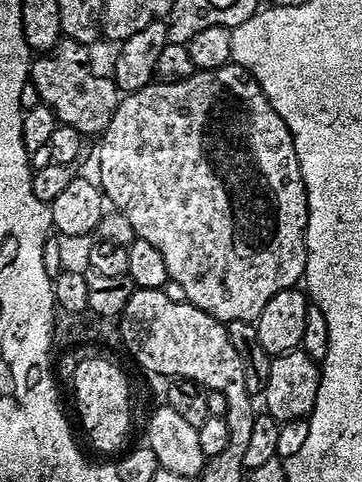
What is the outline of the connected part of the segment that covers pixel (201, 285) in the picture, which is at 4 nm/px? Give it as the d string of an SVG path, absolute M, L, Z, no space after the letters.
M233 61L220 69L211 71L195 70L192 77L175 83L153 82L144 89L123 94L118 101L116 113L112 113L112 121L108 121L106 130L100 136L96 149L112 151L114 167L128 167L128 183L136 187L136 229L137 238L148 241L164 257L164 265L168 265L170 280L181 284L185 290L186 302L196 309L208 313L225 325L232 321L248 321L254 323L260 317L264 305L276 297L284 289L295 286L306 273L306 226L308 225L308 197L306 186L300 173L300 165L296 157L296 149L292 141L292 133L288 125L272 109L264 89L245 71L240 64Z

